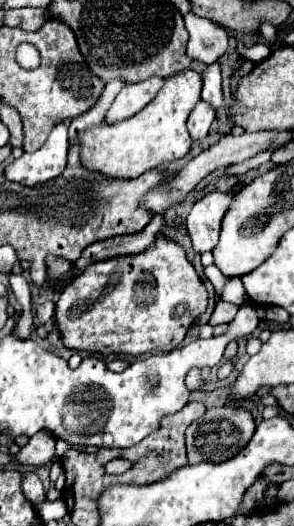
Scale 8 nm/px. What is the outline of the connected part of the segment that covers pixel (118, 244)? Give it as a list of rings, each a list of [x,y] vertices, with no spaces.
[[[154,217],[140,233],[132,233],[132,235],[120,235],[120,237],[112,237],[112,239],[104,239],[104,241],[96,241],[92,245],[88,245],[88,249],[84,249],[84,253],[80,255],[80,259],[76,261],[76,267],[80,271],[84,271],[90,263],[94,261],[104,261],[110,257],[118,257],[118,255],[132,255],[132,253],[142,253],[146,247],[150,247],[158,233],[160,227],[164,225],[164,217]]]

